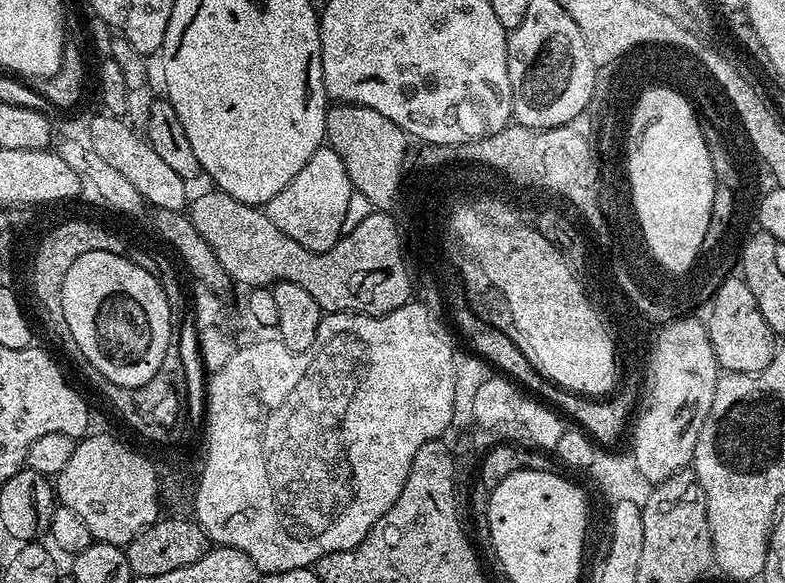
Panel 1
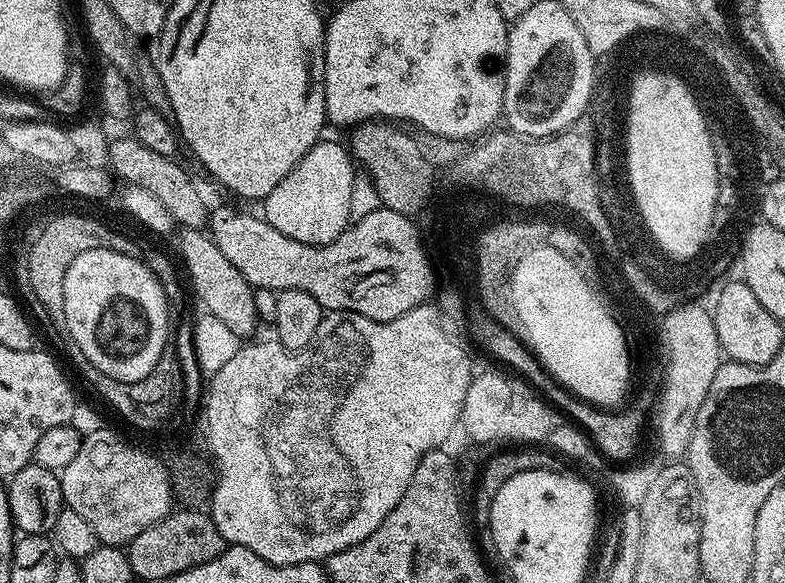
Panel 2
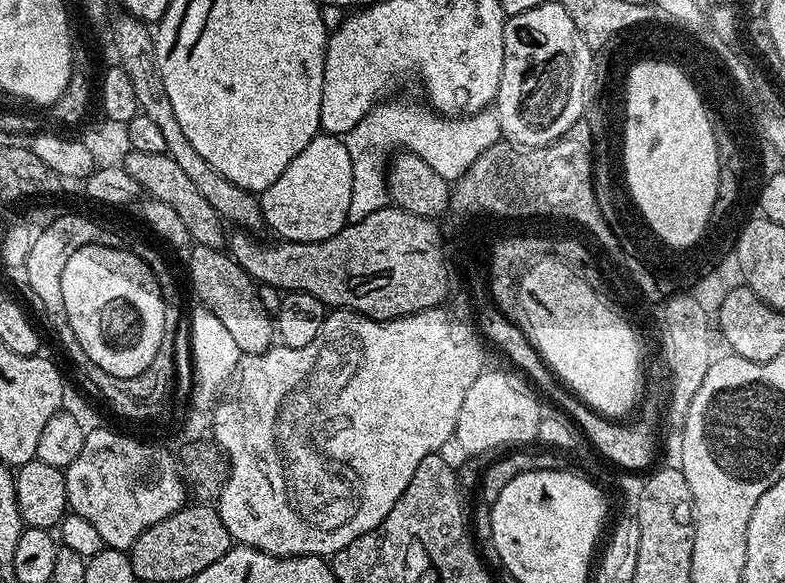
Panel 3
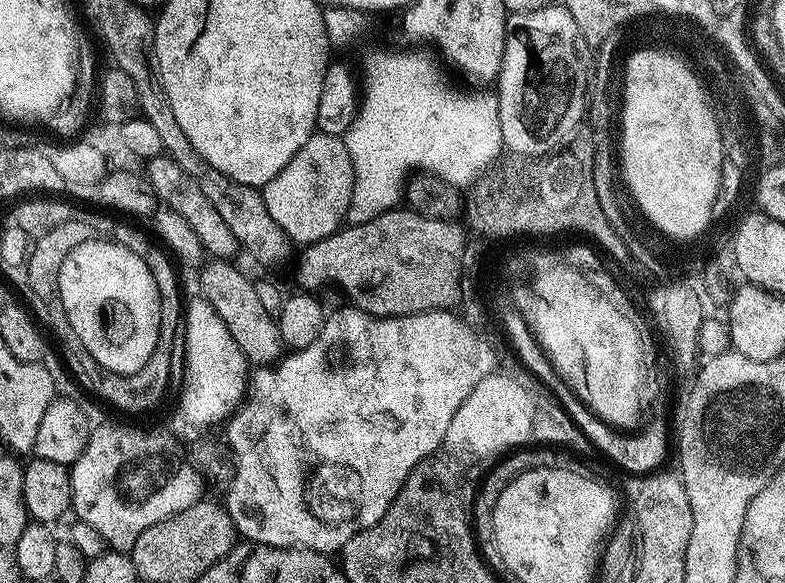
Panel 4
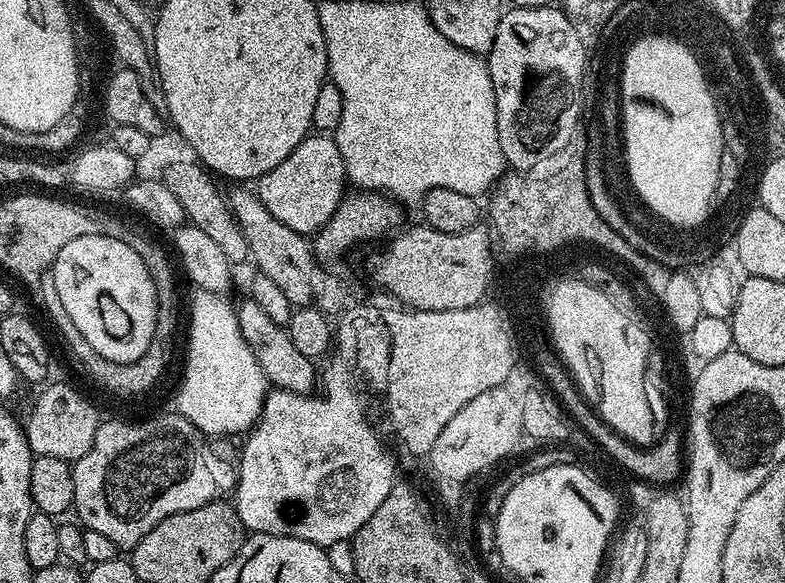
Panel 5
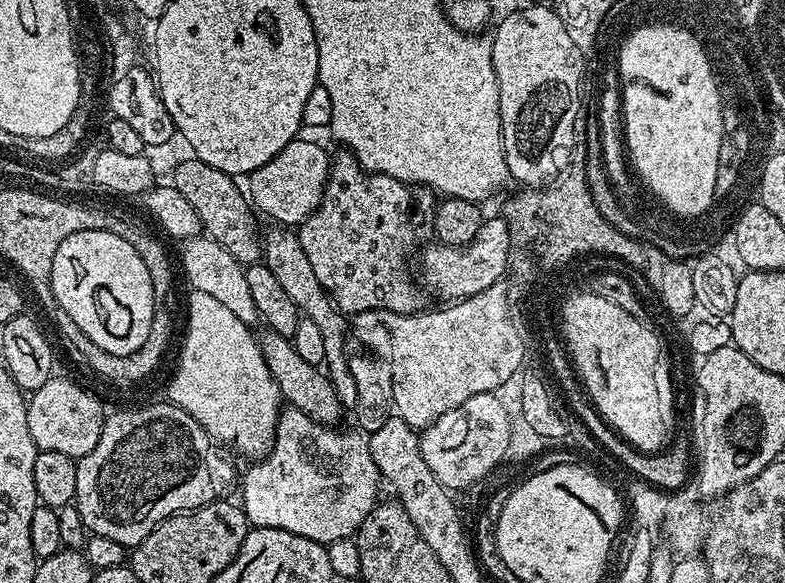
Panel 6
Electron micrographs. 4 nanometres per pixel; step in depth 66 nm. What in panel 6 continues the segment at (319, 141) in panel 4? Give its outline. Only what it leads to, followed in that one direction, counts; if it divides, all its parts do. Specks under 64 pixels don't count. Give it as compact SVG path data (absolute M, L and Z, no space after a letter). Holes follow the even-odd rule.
M304 139L291 140L270 158L270 162L266 162L266 166L258 166L258 170L246 177L246 192L251 203L280 226L299 226L320 205L324 187L328 185L330 152L314 141Z

